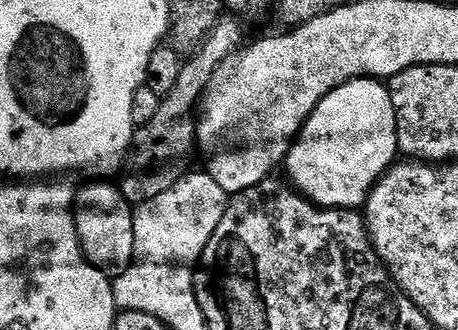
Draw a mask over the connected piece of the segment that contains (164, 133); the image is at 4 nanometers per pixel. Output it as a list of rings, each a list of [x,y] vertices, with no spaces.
[[[234,17],[219,19],[205,43],[183,62],[180,77],[176,77],[176,85],[169,95],[159,102],[156,117],[135,130],[132,150],[128,155],[129,166],[134,168],[130,176],[120,183],[127,203],[137,205],[147,203],[152,197],[160,197],[160,193],[172,189],[172,185],[191,170],[190,158],[196,155],[196,112],[202,102],[202,94],[216,69],[244,43],[242,27],[237,22],[241,23]]]

